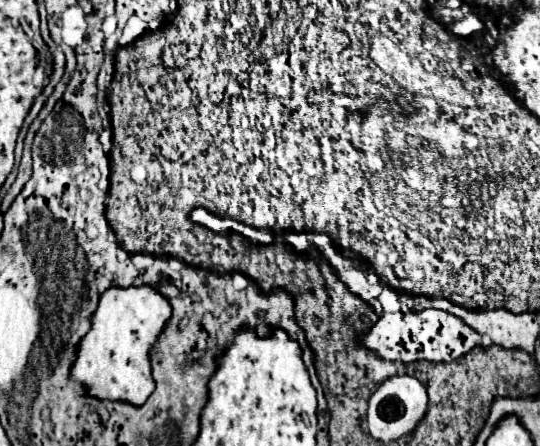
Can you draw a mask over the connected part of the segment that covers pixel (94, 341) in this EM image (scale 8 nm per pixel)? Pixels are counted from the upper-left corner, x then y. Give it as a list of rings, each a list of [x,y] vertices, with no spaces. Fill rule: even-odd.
[[[148,284],[128,288],[110,286],[100,294],[98,306],[90,316],[90,330],[76,346],[70,380],[82,384],[86,394],[92,398],[142,406],[156,390],[152,370],[148,376],[148,354],[170,316],[172,306],[156,288]]]

